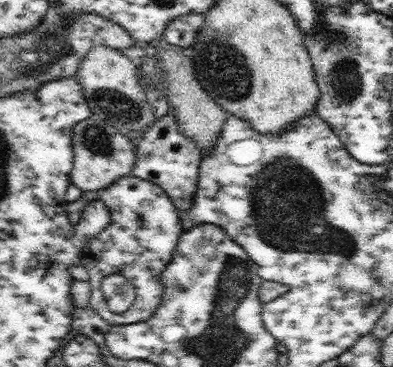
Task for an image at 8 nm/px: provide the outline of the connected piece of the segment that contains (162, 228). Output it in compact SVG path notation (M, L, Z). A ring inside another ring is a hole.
M132 174L118 179L118 182L102 191L83 192L78 200L67 204L65 210L72 224L78 223L82 209L92 201L102 201L104 205L108 205L110 223L104 230L98 232L98 236L90 239L81 250L81 264L89 273L90 307L111 326L124 326L146 321L156 313L162 303L164 284L160 280L160 275L172 261L180 235L186 229L186 226L182 226L180 212L162 187L156 183L139 179ZM113 273L123 275L134 285L136 297L130 308L123 313L110 311L106 305L106 298L100 290L102 279Z

